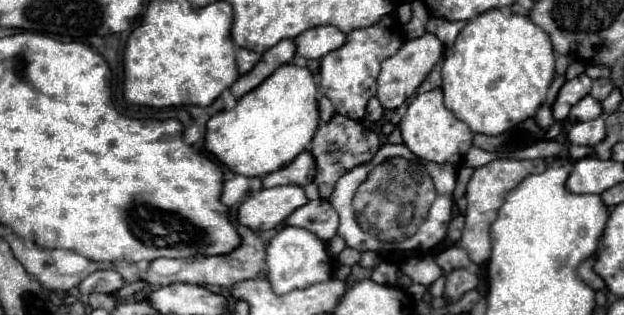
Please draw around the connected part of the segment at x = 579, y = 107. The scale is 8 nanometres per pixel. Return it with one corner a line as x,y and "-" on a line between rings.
585,96
583,100
579,100
579,102
571,108
569,118
571,118
573,122
587,122
587,120
599,118
601,114
603,114
601,102
597,102
593,96

